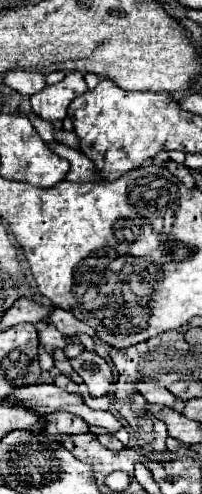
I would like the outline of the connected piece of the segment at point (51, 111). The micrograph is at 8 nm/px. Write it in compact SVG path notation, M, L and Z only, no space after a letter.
M72 71L60 83L46 85L42 91L30 97L32 113L36 113L40 119L50 121L50 123L62 121L66 117L66 111L72 99L76 99L84 91L88 91L84 75L78 71Z

